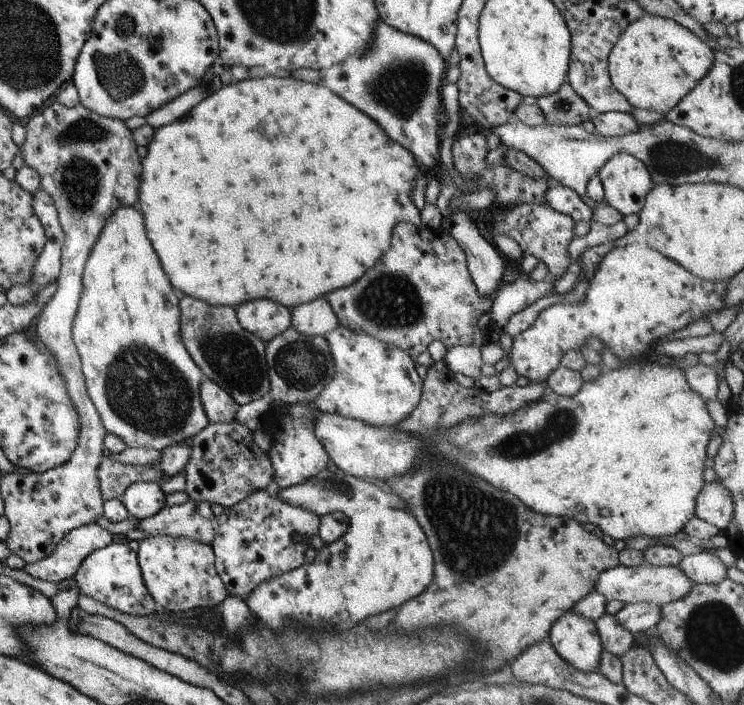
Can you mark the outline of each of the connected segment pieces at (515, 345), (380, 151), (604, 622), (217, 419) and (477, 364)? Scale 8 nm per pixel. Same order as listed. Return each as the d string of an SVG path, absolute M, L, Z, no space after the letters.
M640 245L614 247L598 262L593 278L588 281L584 300L577 306L554 304L542 310L532 326L512 336L511 350L508 353L509 366L518 376L527 378L529 383L543 383L549 373L559 366L559 359L569 349L578 350L585 345L585 338L598 338L619 361L627 362L640 355L645 349L654 348L661 336L669 336L675 330L691 324L699 318L708 318L713 311L724 306L724 290L727 281L702 279L686 271L674 260L668 259L657 250Z
M291 76L247 77L233 84L221 85L219 90L209 92L186 116L156 129L146 151L146 156L140 162L143 174L139 186L139 202L136 202L139 204L136 207L143 214L145 234L171 286L207 304L237 306L243 300L269 298L288 309L295 308L316 298L325 297L328 292L338 288L348 287L361 278L389 248L392 228L397 223L411 223L423 228L420 211L411 200L411 193L417 182L414 156L400 144L393 142L374 120L340 96L335 96L325 86L299 82Z
M603 612L594 620L602 648L619 658L632 644L635 636L623 628L617 619L609 613Z
M203 378L200 382L199 396L203 412L209 423L234 422L239 405L228 392L219 388L213 381Z
M454 346L446 349L444 364L450 374L463 374L473 378L476 383L481 372L482 360L480 357L479 347L476 346Z

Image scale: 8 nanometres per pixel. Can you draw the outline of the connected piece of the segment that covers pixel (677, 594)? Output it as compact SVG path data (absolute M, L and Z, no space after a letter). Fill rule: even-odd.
M645 560L634 567L626 567L621 564L604 570L598 576L594 590L600 592L607 601L620 600L623 605L627 603L651 603L658 606L663 603L670 603L684 597L693 582L678 566L663 566L649 564Z

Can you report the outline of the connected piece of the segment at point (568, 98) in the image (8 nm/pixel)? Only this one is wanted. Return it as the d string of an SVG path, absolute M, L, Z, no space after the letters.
M566 80L554 93L537 97L536 105L541 109L544 122L548 125L581 125L592 114L588 104L577 96Z

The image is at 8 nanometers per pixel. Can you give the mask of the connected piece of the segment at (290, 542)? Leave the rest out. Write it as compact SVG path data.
M273 489L257 491L240 500L237 504L222 510L221 518L210 542L215 560L214 569L228 594L244 598L259 584L264 583L273 575L284 574L292 568L297 568L303 562L303 554L308 547L308 538L317 533L319 517L307 509L288 505L276 496Z

